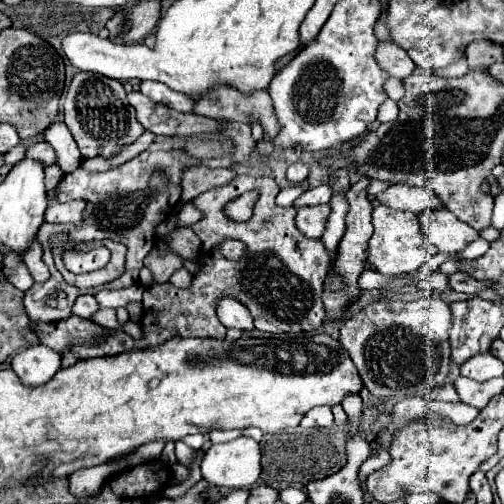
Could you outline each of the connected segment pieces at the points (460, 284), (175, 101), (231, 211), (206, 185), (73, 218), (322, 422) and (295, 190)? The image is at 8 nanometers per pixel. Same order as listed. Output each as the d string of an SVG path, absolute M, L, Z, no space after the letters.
M455 272L455 274L449 274L449 286L451 286L455 292L465 292L465 294L473 296L473 294L479 294L481 290L491 288L493 282L491 282L491 280L475 280L475 278L471 278L469 274Z
M141 82L139 86L141 94L145 94L153 104L173 108L177 112L191 112L193 110L193 98L185 98L181 94L175 94L171 88L163 86L161 82Z
M255 190L245 192L245 194L237 196L235 200L231 200L231 202L225 206L223 212L225 212L225 216L231 218L233 222L245 222L245 220L251 218L253 206L255 206L257 198L259 198L259 194L257 194Z
M203 164L189 166L181 178L181 202L191 202L199 194L229 184L235 178L233 170L213 170Z
M49 200L47 202L47 212L45 212L45 220L47 222L55 222L55 224L79 224L79 218L83 214L83 202L55 202Z
M319 406L319 408L315 408L315 410L309 410L309 412L303 416L301 426L303 426L303 428L331 428L331 426L333 426L331 408L329 408L329 406Z
M287 186L287 188L283 188L277 194L277 206L283 206L283 208L293 206L293 202L297 200L299 194L303 194L303 188L301 186Z

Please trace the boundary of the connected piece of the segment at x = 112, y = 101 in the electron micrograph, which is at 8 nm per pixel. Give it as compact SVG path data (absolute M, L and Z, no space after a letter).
M91 72L75 74L65 98L63 114L81 154L87 158L95 158L95 152L109 158L121 148L133 144L143 134L143 126L137 122L135 110L127 104L127 92L123 84L107 76Z

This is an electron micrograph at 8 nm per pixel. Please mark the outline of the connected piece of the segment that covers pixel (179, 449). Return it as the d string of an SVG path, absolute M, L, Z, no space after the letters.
M181 440L175 442L175 454L177 461L187 468L191 466L191 462L195 458L195 450L189 448L187 444L183 444Z

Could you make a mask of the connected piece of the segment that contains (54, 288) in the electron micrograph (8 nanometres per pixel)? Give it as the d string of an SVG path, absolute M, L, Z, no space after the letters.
M41 236L41 246L47 248L43 252L43 262L49 266L51 270L51 278L43 284L33 284L31 290L25 292L25 310L27 310L27 316L31 320L31 326L35 324L51 324L51 322L61 322L61 320L67 320L73 312L73 302L77 296L81 294L97 294L101 288L105 286L99 286L99 288L75 288L71 284L67 284L63 280L63 276L59 274L59 270L55 268L53 264L53 256L51 256L51 250L49 250L49 242L47 238Z

